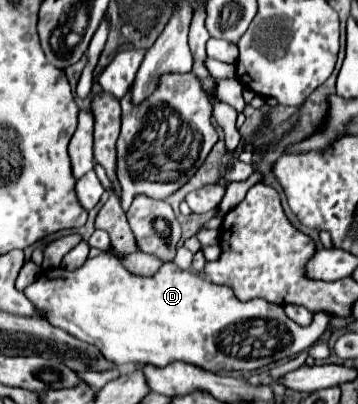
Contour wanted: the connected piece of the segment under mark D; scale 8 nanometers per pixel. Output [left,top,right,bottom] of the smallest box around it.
[25,253,331,371]

